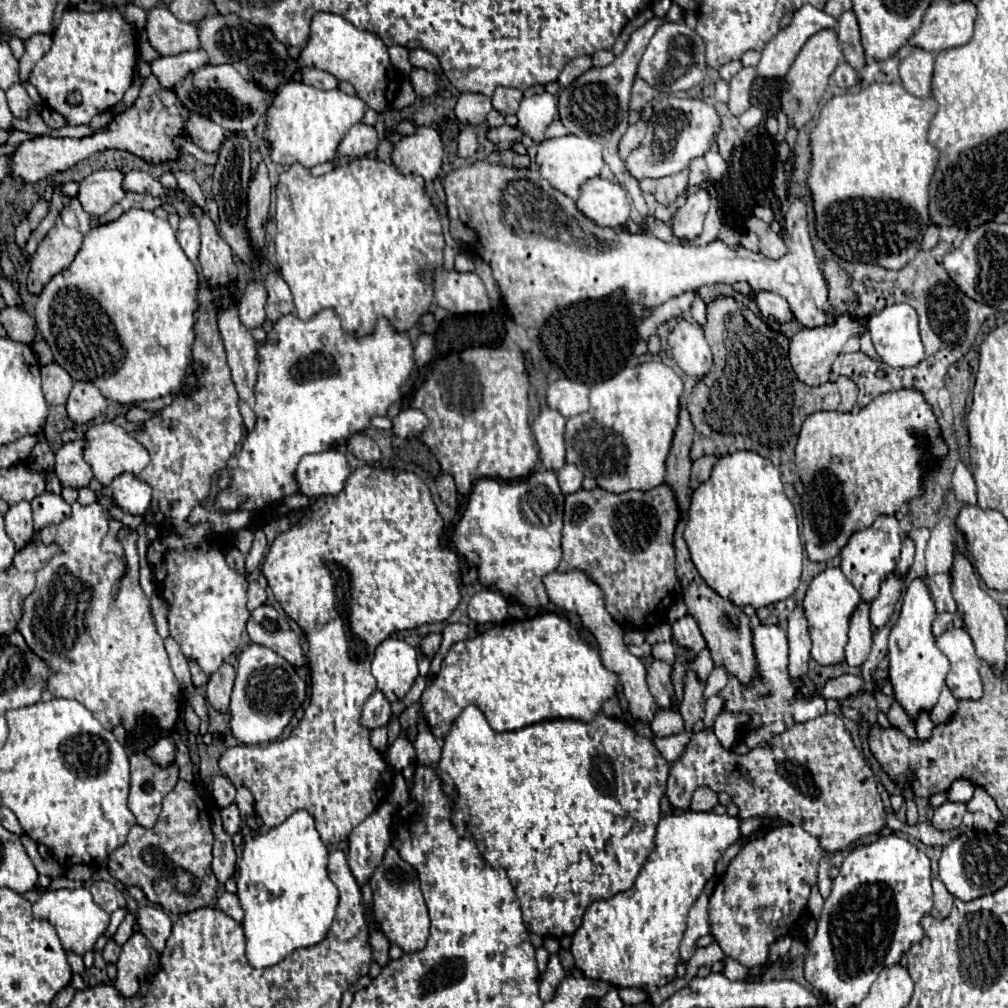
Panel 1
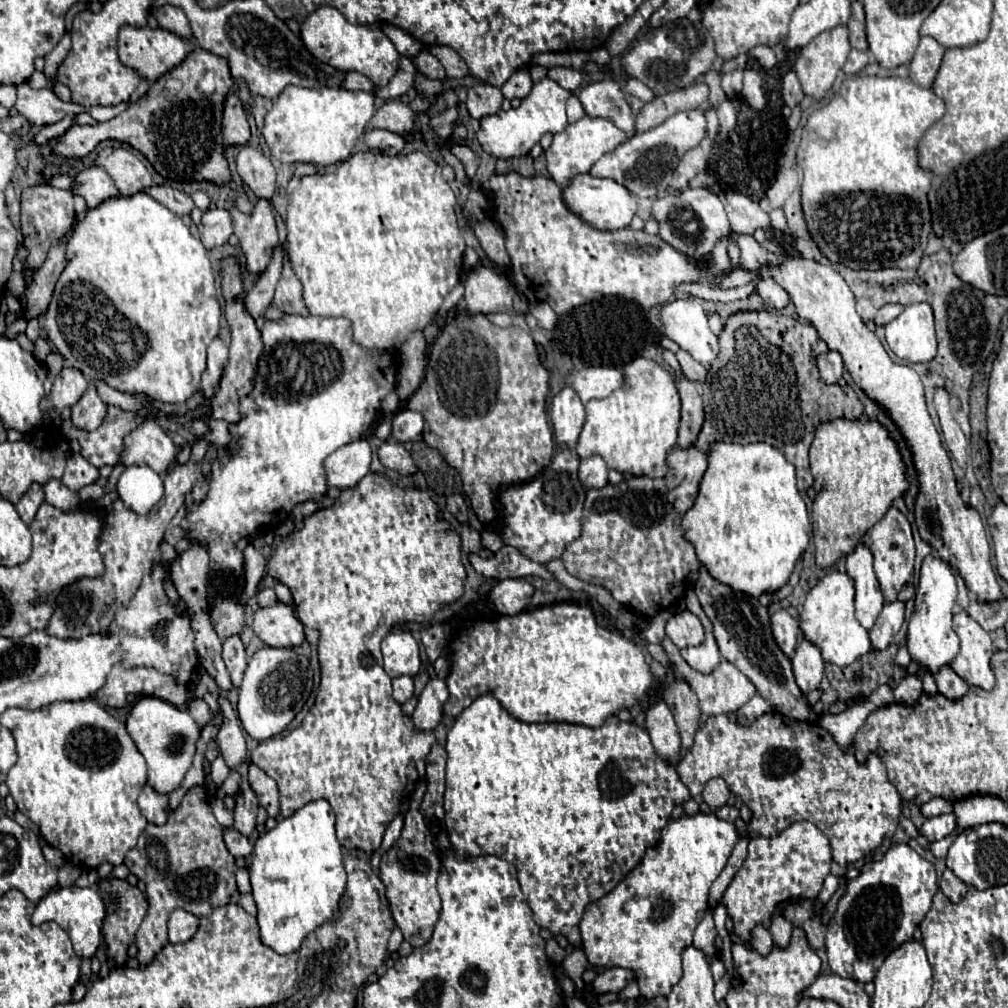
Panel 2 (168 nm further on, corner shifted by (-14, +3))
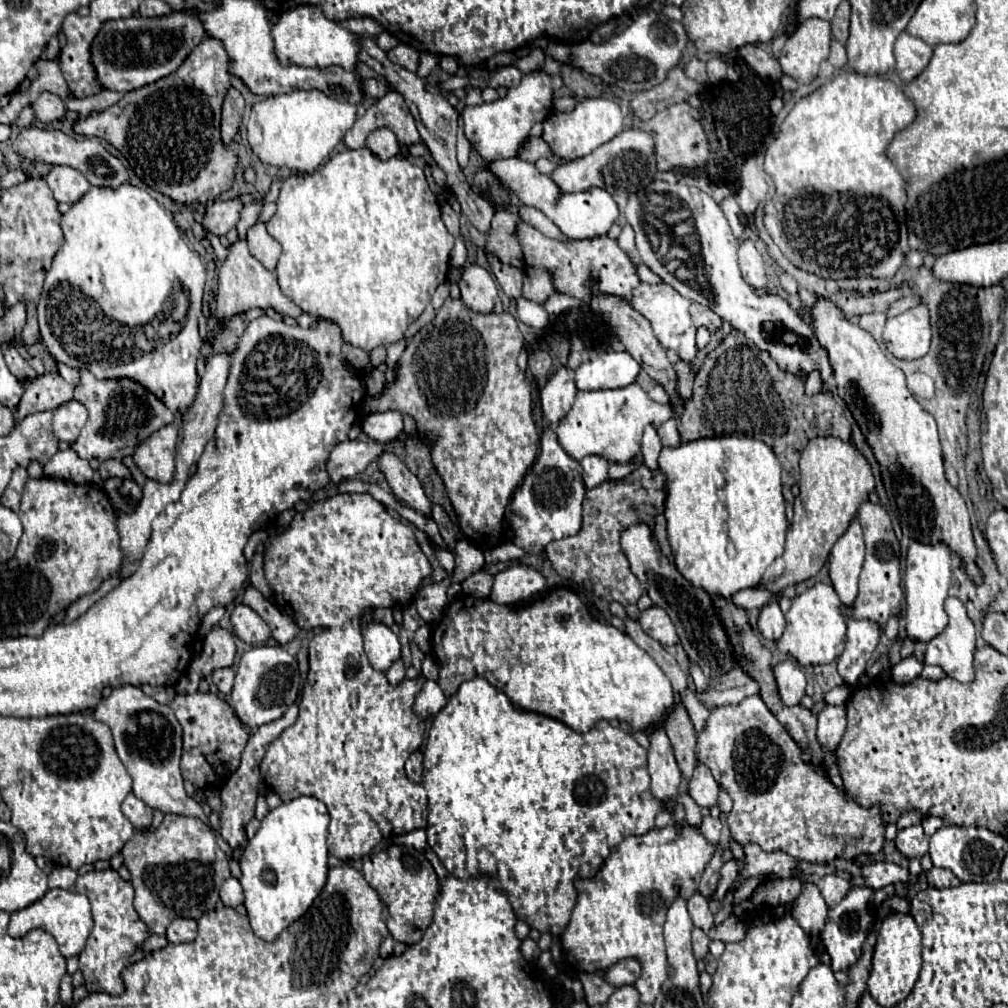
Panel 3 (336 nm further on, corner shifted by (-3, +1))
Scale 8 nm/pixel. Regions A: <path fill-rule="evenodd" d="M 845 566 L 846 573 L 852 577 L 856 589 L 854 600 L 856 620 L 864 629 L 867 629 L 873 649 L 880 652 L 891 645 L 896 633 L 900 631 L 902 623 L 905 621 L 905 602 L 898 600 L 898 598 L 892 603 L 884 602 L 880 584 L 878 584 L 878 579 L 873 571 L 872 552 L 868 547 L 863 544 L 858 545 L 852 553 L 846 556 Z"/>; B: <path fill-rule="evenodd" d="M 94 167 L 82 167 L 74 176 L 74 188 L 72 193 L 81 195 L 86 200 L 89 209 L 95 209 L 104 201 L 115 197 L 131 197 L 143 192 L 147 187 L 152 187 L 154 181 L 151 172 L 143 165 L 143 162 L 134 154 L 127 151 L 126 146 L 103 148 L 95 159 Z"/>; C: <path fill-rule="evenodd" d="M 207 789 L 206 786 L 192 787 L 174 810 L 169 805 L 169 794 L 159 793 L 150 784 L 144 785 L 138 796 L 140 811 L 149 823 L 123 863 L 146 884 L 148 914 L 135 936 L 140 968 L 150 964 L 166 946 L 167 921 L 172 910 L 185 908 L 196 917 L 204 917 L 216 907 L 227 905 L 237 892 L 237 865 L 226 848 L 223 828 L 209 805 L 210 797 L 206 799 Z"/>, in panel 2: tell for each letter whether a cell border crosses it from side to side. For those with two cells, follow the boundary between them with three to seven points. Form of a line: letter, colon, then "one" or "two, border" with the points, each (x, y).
A: two, border (885, 603), (876, 618), (869, 632)
B: two, border (95, 166), (101, 166), (105, 170), (121, 195)
C: two, border (171, 810), (162, 825), (149, 823)

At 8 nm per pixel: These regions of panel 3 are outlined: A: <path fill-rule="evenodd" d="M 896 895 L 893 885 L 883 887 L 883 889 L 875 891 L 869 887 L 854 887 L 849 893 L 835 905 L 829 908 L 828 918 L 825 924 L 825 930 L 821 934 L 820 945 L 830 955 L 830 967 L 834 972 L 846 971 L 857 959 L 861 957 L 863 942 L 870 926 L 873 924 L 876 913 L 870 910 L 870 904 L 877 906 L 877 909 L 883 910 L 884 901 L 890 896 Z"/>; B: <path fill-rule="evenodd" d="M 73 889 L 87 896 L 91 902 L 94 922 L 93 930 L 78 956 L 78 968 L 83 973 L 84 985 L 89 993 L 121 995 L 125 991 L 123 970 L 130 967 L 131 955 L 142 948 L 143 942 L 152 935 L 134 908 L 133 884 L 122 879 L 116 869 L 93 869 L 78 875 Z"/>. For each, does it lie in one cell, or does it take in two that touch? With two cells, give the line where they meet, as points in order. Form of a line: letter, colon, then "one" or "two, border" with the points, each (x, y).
A: one
B: one

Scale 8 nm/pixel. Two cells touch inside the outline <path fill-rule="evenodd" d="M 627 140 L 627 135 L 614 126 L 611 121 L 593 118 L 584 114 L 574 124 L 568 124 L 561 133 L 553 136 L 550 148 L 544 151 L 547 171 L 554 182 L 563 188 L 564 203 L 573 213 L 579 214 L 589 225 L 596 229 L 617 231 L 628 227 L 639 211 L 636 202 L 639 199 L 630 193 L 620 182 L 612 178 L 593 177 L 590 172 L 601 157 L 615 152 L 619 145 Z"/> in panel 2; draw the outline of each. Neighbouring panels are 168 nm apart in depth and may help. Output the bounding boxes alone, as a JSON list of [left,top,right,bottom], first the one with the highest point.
[[544,114,627,186],[563,173,639,231]]

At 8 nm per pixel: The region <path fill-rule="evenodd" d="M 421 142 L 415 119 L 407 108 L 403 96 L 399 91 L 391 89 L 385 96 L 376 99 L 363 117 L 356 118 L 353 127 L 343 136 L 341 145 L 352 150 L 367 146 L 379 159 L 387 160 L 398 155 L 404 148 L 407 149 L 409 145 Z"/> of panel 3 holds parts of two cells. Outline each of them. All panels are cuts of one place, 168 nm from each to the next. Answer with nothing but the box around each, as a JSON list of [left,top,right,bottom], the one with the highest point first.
[[341,89,422,150],[366,127,403,160]]

